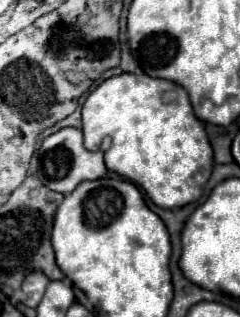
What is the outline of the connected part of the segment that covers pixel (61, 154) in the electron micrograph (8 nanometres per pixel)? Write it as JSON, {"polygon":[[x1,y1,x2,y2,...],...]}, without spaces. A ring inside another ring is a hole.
{"polygon":[[61,128,59,132,47,136,39,148,41,152,41,168,39,168,39,180,55,192,69,194,75,190,79,182,85,180,97,180,107,174,103,154,101,152,89,152,83,146,83,132,79,128]]}

